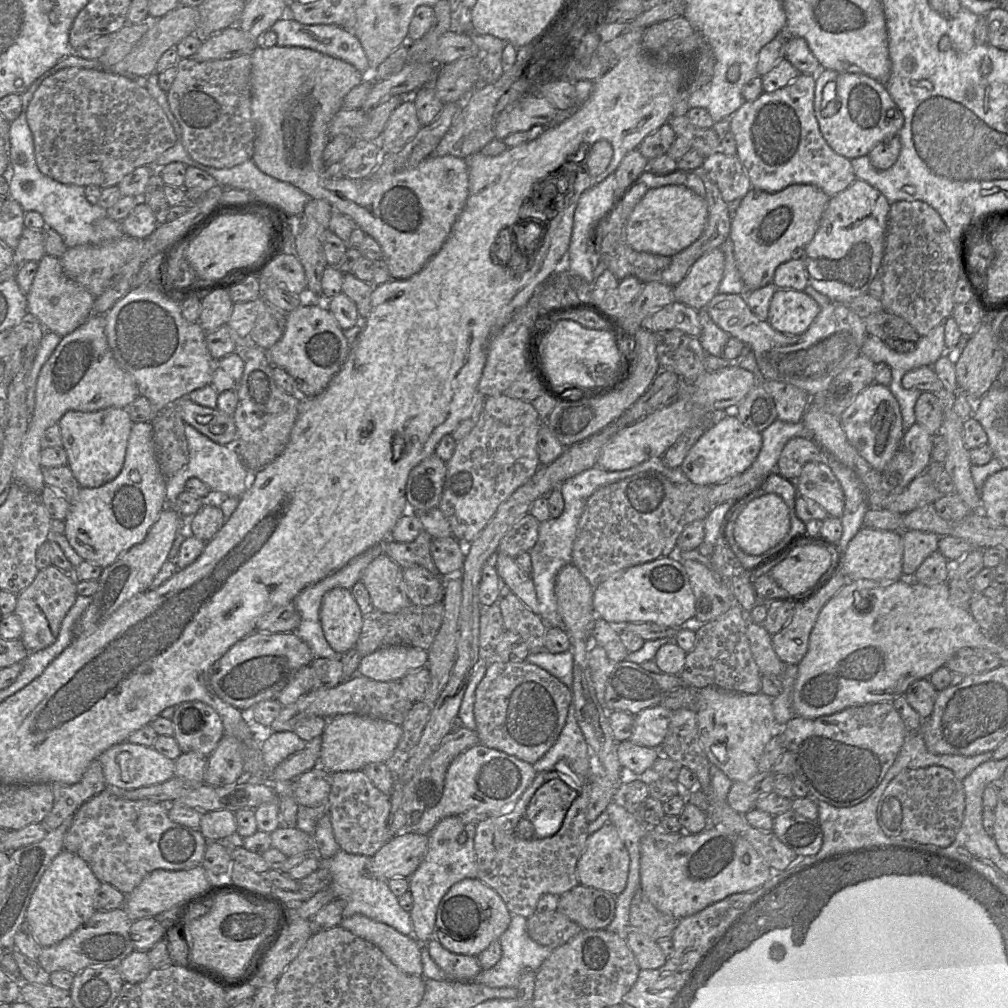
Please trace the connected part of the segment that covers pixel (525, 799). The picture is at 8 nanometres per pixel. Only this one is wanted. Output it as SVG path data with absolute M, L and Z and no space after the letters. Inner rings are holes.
M560 760L554 770L538 772L531 785L508 810L490 815L477 824L474 838L477 878L499 894L512 915L529 918L536 912L540 897L545 894L561 896L579 884L577 862L590 835L586 817L589 799L589 777L578 777L565 760ZM557 778L577 792L559 831L543 839L516 836L516 827L526 817L528 804L536 791L546 782Z

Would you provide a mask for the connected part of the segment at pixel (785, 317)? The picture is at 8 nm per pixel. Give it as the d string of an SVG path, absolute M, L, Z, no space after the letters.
M777 289L771 298L766 321L783 334L799 335L809 328L820 309L804 291Z

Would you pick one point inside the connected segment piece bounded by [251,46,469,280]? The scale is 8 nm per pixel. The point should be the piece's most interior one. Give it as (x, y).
(295, 92)

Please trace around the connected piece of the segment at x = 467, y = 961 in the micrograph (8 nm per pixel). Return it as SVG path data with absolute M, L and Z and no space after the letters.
M435 936L426 944L431 958L445 973L446 980L472 982L482 970L477 957L450 952Z

